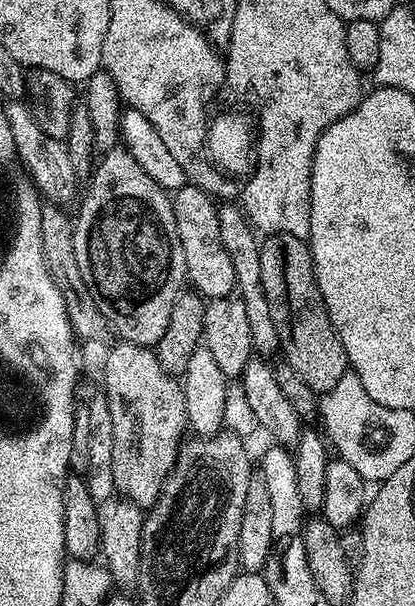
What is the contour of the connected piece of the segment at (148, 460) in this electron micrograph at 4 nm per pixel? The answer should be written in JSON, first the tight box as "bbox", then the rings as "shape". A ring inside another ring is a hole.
{"bbox":[102,341,188,509],"shape":[[[122,341],[116,344],[103,363],[102,387],[109,413],[113,413],[113,481],[116,492],[122,498],[132,499],[138,507],[149,509],[157,501],[163,483],[173,469],[175,458],[179,456],[179,448],[185,439],[183,431],[188,430],[185,397],[180,380],[165,373],[152,348]]]}

